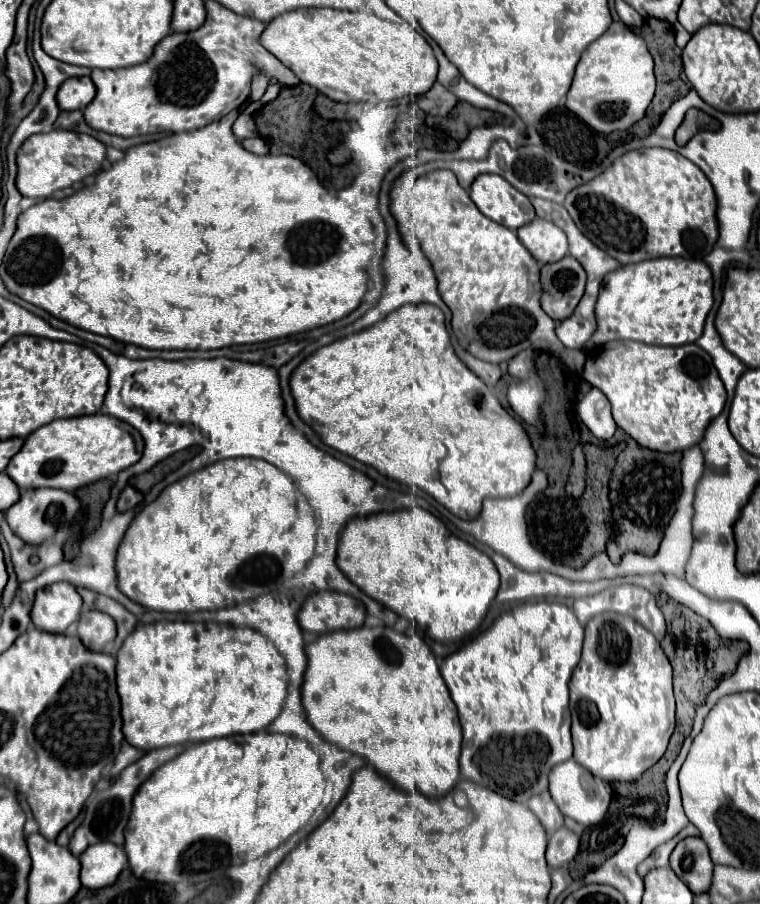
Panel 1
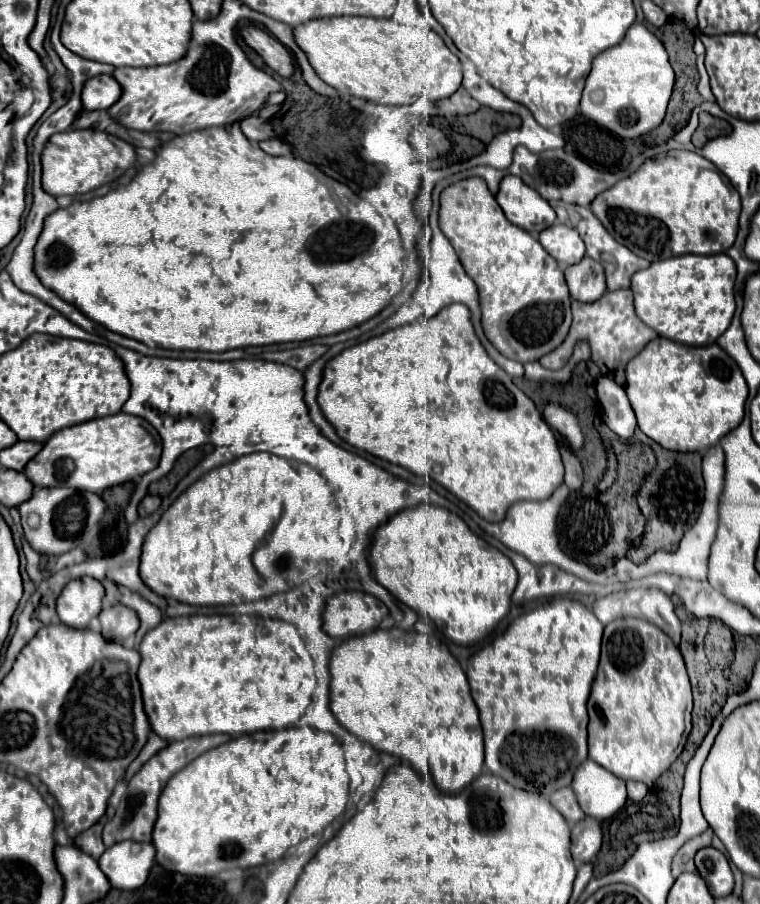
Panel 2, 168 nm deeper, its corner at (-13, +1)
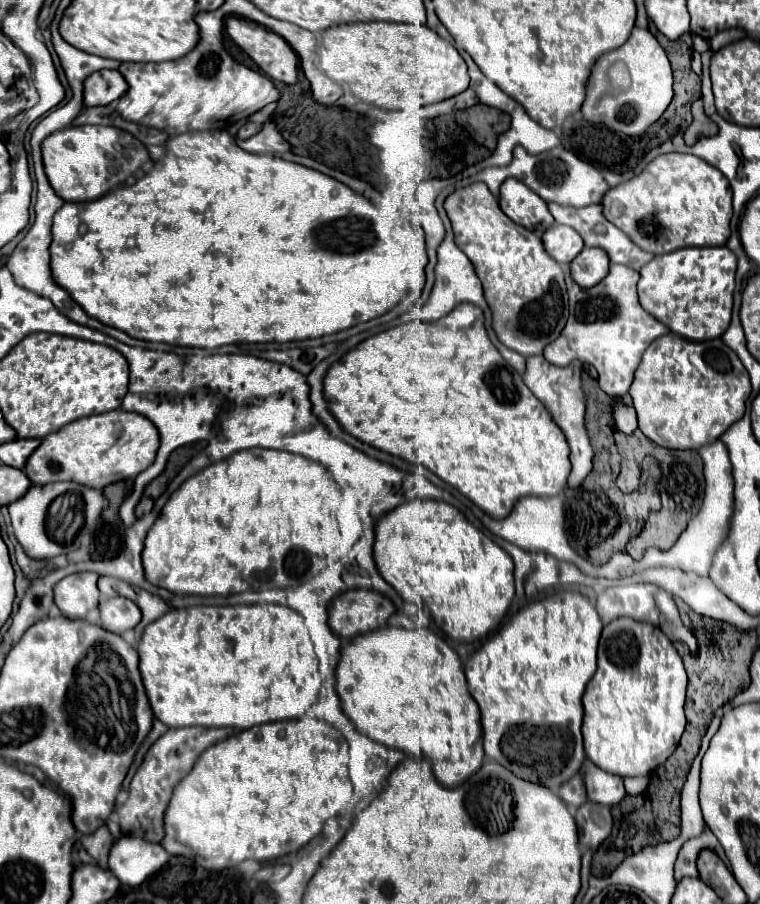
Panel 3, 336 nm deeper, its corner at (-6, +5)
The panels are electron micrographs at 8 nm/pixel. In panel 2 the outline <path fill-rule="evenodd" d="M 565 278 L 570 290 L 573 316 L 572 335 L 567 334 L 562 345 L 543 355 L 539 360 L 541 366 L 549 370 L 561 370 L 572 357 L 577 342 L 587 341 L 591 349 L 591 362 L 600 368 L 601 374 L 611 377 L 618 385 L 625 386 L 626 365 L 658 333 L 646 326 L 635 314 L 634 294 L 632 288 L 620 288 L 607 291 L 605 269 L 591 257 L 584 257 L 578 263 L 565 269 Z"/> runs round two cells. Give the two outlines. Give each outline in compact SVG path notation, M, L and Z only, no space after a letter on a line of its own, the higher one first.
M584 257L564 270L571 300L594 302L607 291L605 269L591 257Z
M620 288L615 291L605 291L601 299L594 302L578 302L573 300L571 316L573 316L572 335L567 334L562 345L543 355L539 360L541 366L549 370L561 370L572 357L577 342L587 341L591 349L591 362L600 368L601 374L611 377L618 385L625 386L626 365L642 348L658 333L646 326L635 314L634 294L632 288Z

